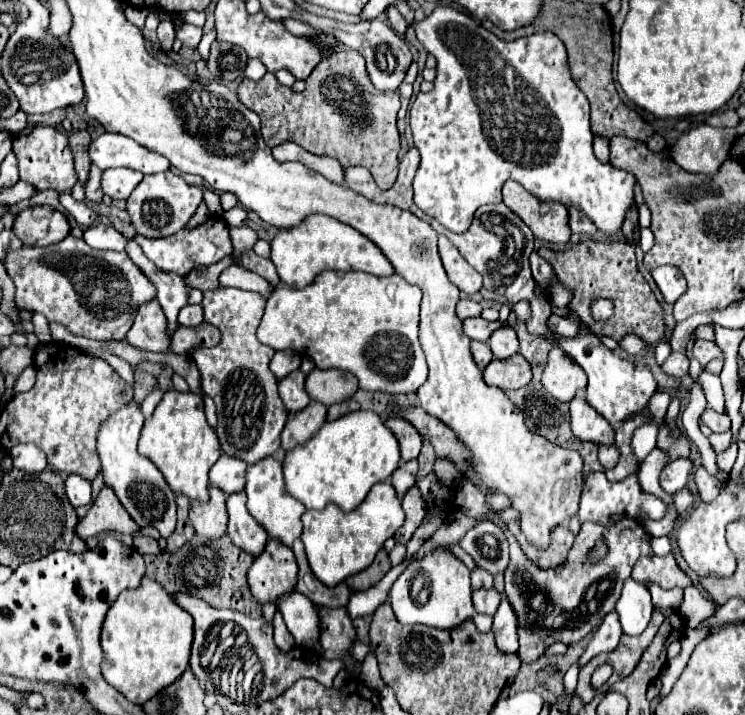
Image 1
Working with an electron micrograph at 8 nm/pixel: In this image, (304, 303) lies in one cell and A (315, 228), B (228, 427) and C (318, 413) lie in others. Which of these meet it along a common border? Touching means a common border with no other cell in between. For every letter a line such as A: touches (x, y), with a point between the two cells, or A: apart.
A: touches (336, 270)
B: touches (259, 326)
C: apart

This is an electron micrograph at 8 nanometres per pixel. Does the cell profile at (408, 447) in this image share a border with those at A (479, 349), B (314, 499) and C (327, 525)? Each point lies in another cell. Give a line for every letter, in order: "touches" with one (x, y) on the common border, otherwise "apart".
A: apart
B: touches (394, 436)
C: apart

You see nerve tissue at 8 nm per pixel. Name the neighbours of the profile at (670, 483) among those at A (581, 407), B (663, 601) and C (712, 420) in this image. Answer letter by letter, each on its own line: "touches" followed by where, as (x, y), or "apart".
A: apart
B: apart
C: apart

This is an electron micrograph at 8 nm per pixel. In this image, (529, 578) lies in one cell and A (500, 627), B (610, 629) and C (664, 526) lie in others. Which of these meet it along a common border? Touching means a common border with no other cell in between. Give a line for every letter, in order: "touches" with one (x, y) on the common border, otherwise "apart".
A: touches (516, 621)
B: touches (601, 621)
C: touches (645, 528)

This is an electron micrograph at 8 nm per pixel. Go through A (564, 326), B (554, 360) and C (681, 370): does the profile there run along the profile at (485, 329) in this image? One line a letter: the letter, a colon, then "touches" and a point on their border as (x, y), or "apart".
A: apart
B: apart
C: apart

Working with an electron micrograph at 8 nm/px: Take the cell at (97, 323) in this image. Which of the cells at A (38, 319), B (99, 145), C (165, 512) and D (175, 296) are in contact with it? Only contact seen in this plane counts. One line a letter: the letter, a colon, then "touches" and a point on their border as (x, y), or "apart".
A: touches (43, 315)
B: apart
C: apart
D: touches (142, 272)

